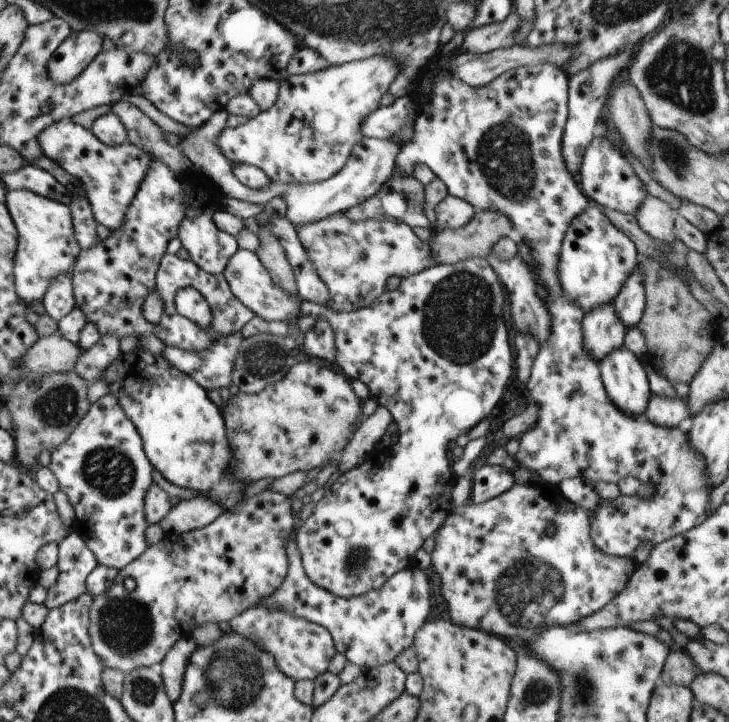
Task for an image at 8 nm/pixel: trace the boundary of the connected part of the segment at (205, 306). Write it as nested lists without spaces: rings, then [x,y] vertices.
[[[195,288],[178,289],[175,296],[175,306],[180,315],[196,322],[200,328],[210,328],[210,324],[212,324],[210,305]]]

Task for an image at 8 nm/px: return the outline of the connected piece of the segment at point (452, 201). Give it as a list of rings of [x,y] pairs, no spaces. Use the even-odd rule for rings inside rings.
[[[446,195],[446,198],[435,208],[436,222],[434,229],[457,229],[468,224],[476,209],[466,200]]]

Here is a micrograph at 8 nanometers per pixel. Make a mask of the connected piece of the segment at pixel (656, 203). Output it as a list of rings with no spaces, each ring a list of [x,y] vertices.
[[[649,193],[634,214],[640,228],[648,236],[664,244],[672,244],[677,238],[674,233],[674,220],[677,216],[676,210],[672,209],[670,204]]]

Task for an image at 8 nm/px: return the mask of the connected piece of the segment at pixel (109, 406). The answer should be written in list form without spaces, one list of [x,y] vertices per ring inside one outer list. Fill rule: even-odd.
[[[105,394],[90,405],[89,411],[70,438],[60,447],[51,451],[49,469],[59,480],[59,490],[68,496],[76,514],[74,531],[82,536],[92,550],[98,565],[106,565],[122,570],[132,560],[137,559],[149,547],[146,540],[146,519],[144,496],[153,482],[153,464],[144,452],[138,428],[128,420],[116,396]]]

